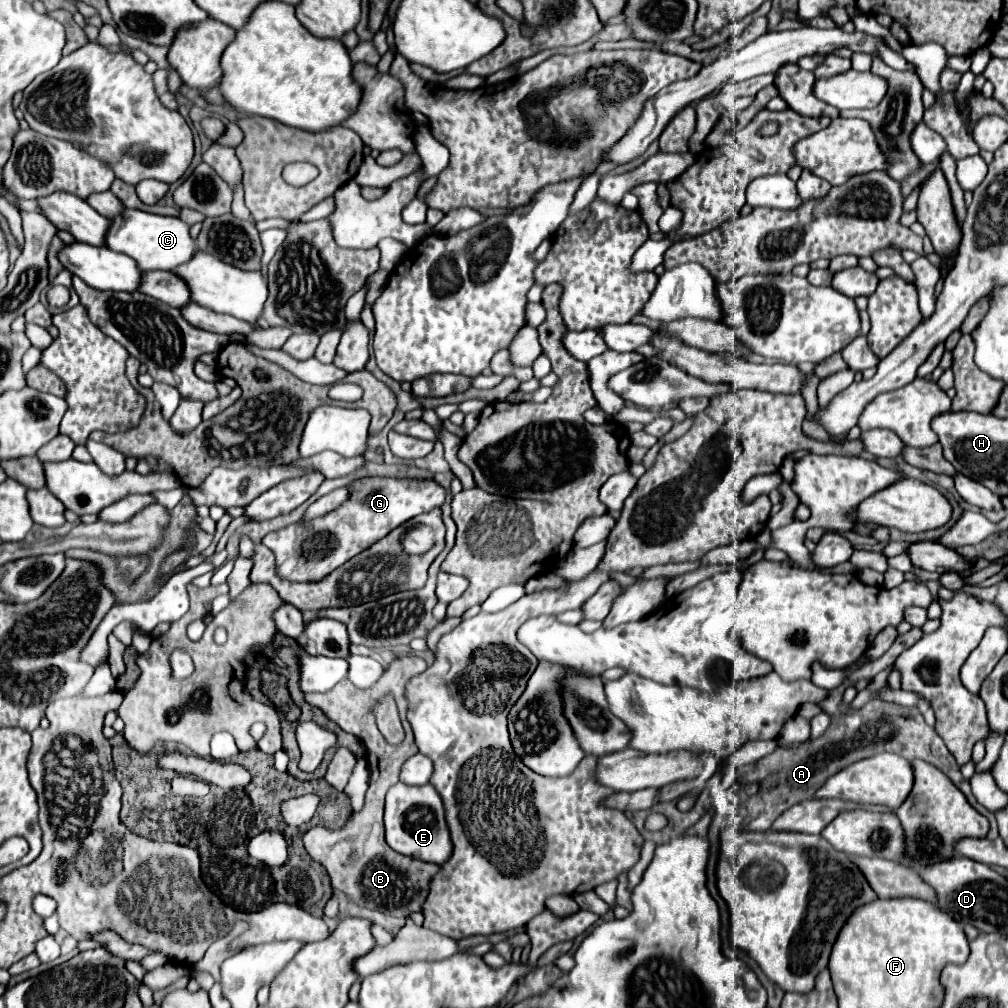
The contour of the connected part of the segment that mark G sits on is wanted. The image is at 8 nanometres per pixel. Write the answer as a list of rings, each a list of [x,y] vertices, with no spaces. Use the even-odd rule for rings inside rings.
[[[364,478],[354,482],[352,498],[320,520],[310,524],[298,522],[262,538],[262,544],[276,556],[276,574],[292,582],[318,582],[328,572],[348,562],[352,556],[382,540],[390,530],[406,520],[440,508],[446,490],[434,480],[396,480],[396,478]]]

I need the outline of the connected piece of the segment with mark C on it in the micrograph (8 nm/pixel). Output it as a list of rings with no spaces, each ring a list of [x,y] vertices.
[[[124,210],[124,216],[112,220],[112,232],[108,232],[108,248],[134,258],[140,268],[150,270],[174,270],[198,252],[196,238],[190,236],[190,226],[174,216],[158,216],[142,210]]]

